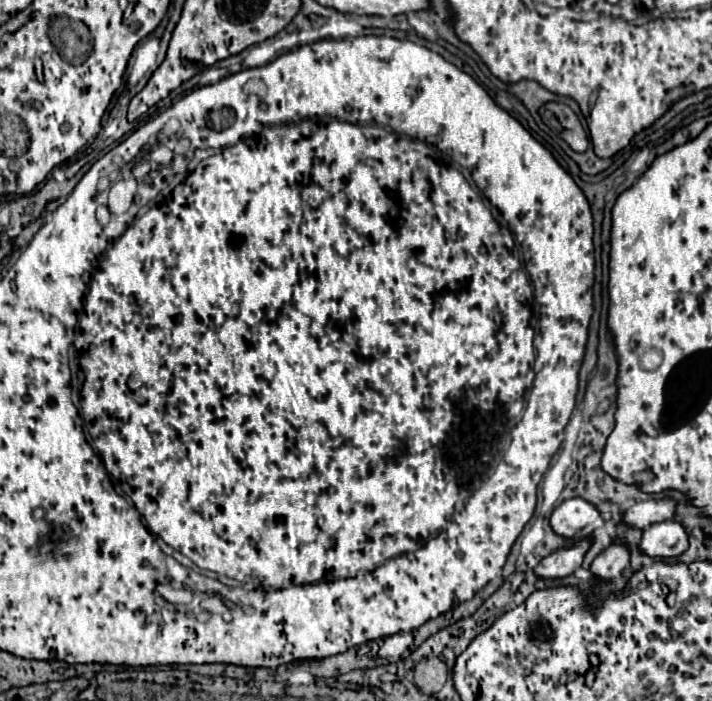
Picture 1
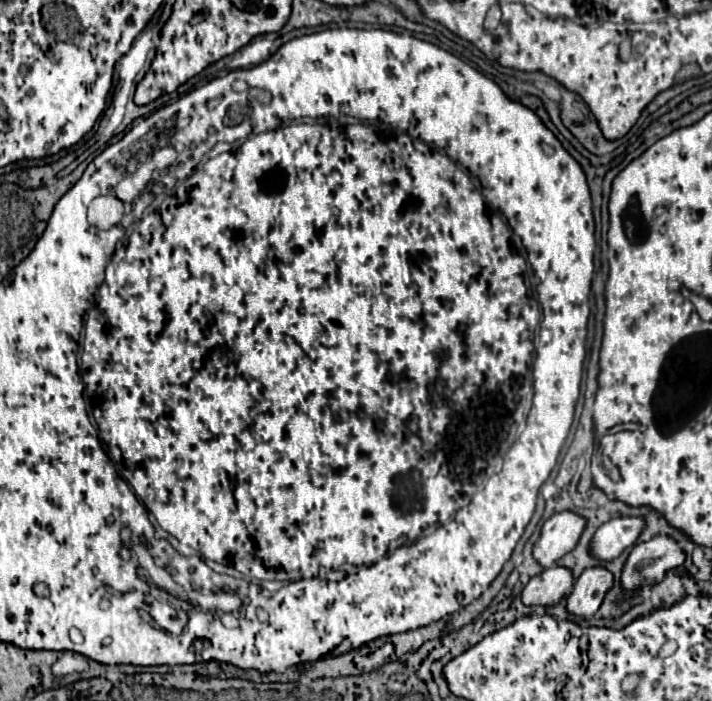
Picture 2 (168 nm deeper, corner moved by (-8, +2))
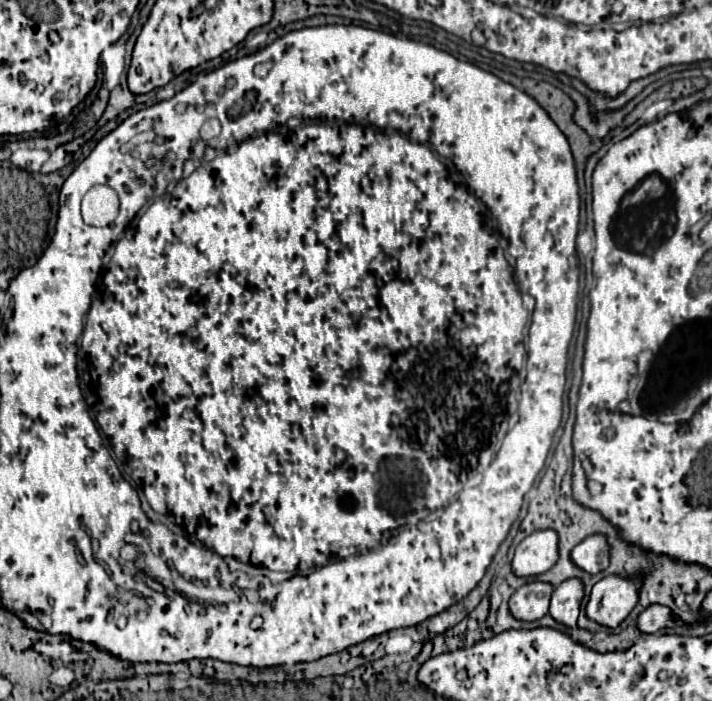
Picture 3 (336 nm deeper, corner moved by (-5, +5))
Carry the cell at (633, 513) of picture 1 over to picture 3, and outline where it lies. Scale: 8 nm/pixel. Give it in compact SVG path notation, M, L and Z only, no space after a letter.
M590 535L588 539L584 539L582 543L578 543L572 549L570 557L578 567L596 575L596 573L604 571L610 563L608 539L604 539L604 535Z

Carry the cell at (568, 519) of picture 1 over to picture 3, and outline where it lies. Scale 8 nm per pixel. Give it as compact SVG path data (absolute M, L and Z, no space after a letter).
M540 529L528 535L514 553L512 569L518 577L540 575L558 561L558 535L554 529Z

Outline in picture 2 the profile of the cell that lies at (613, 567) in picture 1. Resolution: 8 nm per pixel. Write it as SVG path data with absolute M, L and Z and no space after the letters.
M587 568L573 584L567 600L567 612L583 620L591 620L601 606L605 592L613 586L613 576L605 568Z

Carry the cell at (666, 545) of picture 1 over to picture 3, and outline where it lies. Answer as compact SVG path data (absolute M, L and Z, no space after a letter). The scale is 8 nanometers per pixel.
M608 575L600 579L590 593L586 615L600 625L616 627L638 603L642 579L642 575L630 575L628 579L620 575Z

